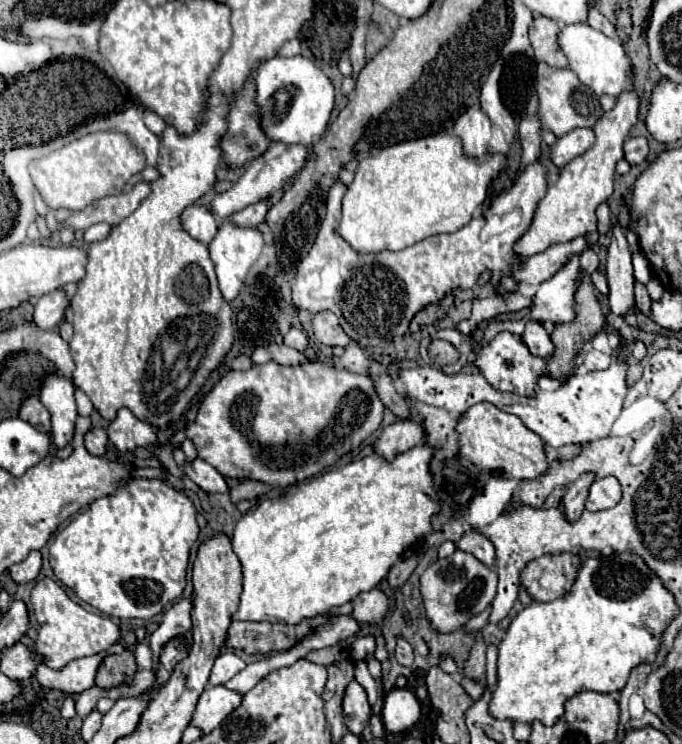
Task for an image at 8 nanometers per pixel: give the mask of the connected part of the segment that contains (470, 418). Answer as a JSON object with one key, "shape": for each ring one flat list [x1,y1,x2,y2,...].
{"shape":[[484,401,462,413,462,417,456,423,456,431,460,435,458,455,472,461,484,473,502,471,504,477,534,479,548,469,542,439,536,433,532,433,516,415,504,413,492,403]]}

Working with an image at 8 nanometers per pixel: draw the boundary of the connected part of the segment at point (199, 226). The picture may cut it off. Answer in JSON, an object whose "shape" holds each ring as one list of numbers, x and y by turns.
{"shape":[[190,205,188,209,184,209,180,219,184,231,188,231,190,237,198,239,204,245,208,245,218,231,218,221,208,205]]}

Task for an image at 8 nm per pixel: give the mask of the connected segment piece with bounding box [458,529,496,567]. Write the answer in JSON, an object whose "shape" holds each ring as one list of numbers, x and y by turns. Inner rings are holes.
{"shape":[[470,529,466,531,460,541,458,541,458,549,466,551,466,553,472,553,478,561,482,561,484,565,494,565,494,545,488,541,488,537,484,537,480,531,476,529]]}

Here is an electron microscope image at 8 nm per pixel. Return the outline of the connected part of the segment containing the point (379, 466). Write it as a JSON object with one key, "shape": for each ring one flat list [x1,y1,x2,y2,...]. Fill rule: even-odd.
{"shape":[[418,445,398,455,392,463,386,463,378,455,368,455,308,483,292,485,286,493,266,499,254,511,244,513,232,535,232,547,244,573,240,607,232,617,238,621,296,625,306,617,322,615,330,607,352,601,362,591,374,589,388,575,388,569,400,561,404,549,432,531,430,517,438,513,428,463,432,453,434,449]]}

